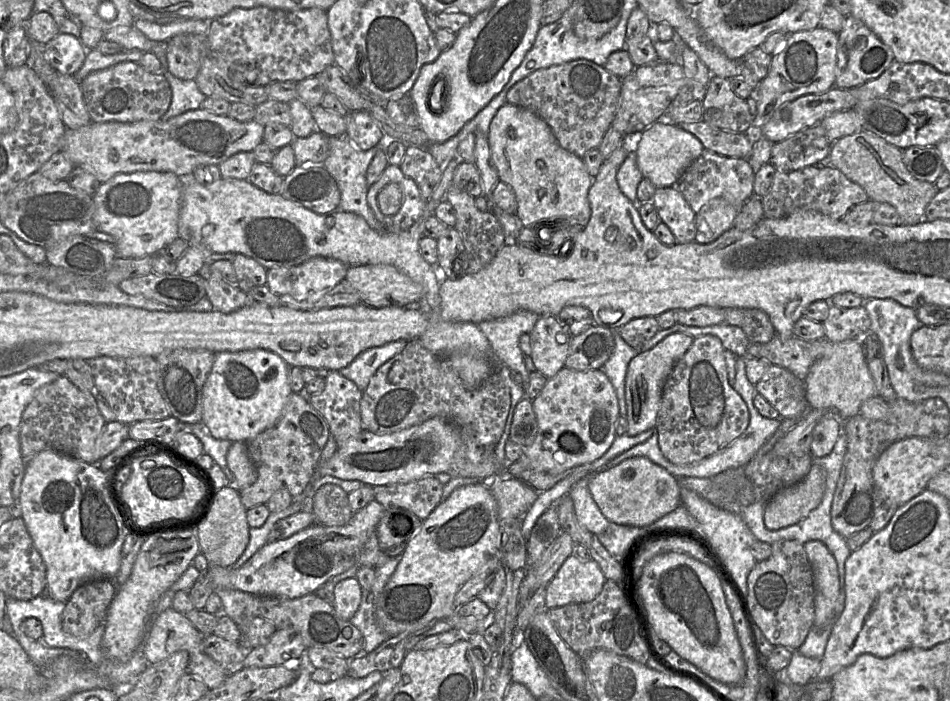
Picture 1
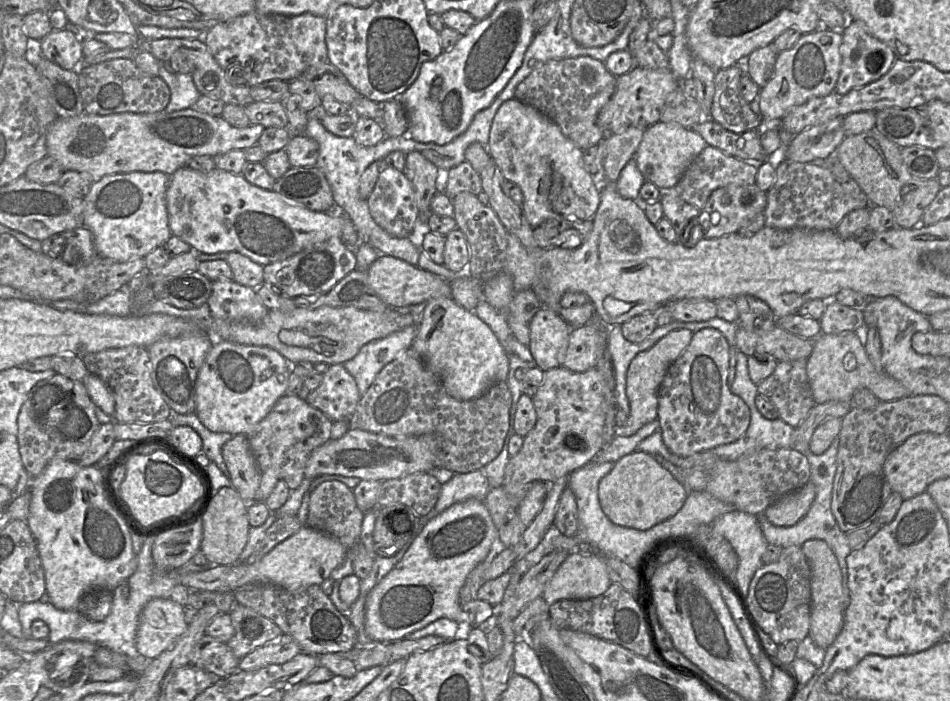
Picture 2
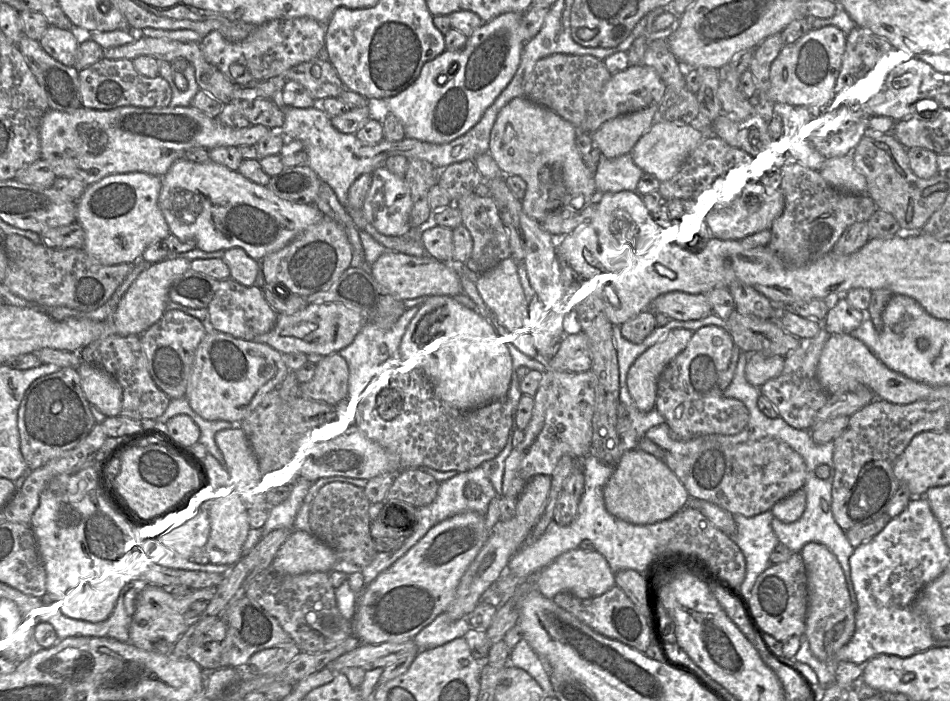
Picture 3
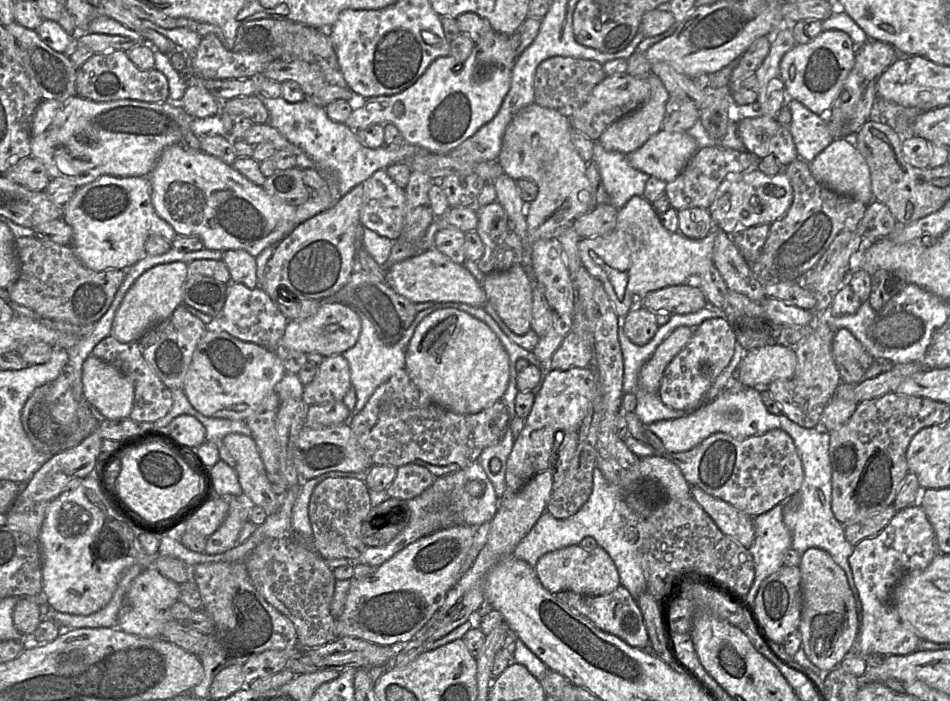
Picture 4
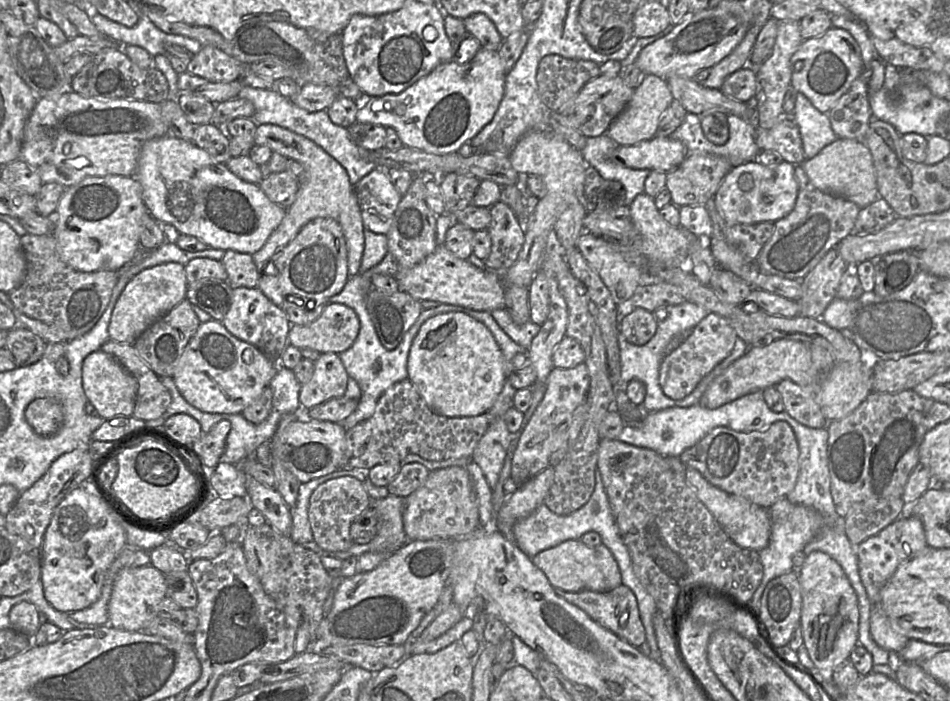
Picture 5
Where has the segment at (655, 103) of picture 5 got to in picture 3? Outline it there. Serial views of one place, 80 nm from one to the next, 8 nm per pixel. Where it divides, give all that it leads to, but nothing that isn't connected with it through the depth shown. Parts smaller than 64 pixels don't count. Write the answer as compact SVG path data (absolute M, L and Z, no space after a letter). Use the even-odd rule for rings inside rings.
M652 105L636 113L620 116L604 123L591 134L598 150L609 161L631 155L640 140L658 120L659 105Z

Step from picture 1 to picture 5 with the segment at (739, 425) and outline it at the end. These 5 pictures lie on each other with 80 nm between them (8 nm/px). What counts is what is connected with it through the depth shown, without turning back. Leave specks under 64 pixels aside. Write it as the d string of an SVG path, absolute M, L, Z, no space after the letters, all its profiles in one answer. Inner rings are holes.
M709 313L686 336L681 345L661 362L659 383L663 393L681 400L688 396L698 383L732 352L737 335L734 329L721 316Z

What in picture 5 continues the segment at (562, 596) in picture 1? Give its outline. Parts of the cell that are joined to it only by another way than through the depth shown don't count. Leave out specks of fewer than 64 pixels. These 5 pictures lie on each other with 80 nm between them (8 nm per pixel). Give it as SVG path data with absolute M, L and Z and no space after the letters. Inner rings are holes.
M568 540L538 553L531 558L531 561L546 575L555 589L565 592L583 590L607 592L622 584L618 564L610 550L603 544L597 547L588 547L581 540Z

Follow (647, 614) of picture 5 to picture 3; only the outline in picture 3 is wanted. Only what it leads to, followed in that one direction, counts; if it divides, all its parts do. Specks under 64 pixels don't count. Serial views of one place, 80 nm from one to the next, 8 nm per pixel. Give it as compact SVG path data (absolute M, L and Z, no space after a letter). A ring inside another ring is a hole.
M590 454L579 459L578 462L584 474L585 485L574 520L568 526L559 526L552 521L534 544L520 548L511 557L506 572L517 579L530 579L557 557L567 551L577 549L579 544L587 539L593 543L595 551L606 559L614 573L630 569L650 578L653 575L653 559L665 549L675 535L674 518L670 517L653 524L637 525L614 517L607 511L603 497L604 487L614 467Z

